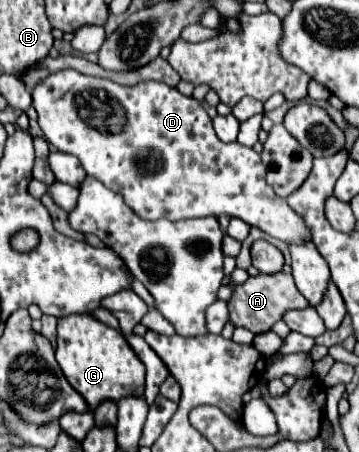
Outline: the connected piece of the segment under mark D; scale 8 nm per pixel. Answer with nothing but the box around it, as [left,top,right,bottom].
[32,69,310,243]

